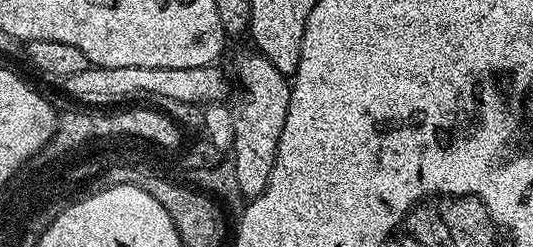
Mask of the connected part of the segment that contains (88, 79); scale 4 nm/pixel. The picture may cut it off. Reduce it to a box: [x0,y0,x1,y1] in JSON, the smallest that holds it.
[64,64,231,108]

